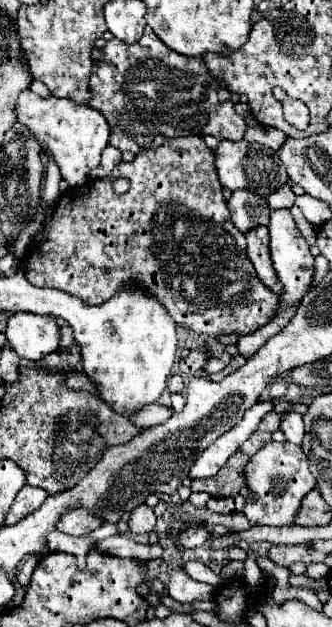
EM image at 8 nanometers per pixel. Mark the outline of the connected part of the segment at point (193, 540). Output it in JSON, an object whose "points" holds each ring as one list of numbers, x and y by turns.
{"points":[[185,528,183,532,181,532,181,536,179,536,179,542,185,546,185,548,195,548,195,546,199,546,199,544,203,544,205,540,207,540,207,536,209,536,209,532,205,530,205,528]]}

